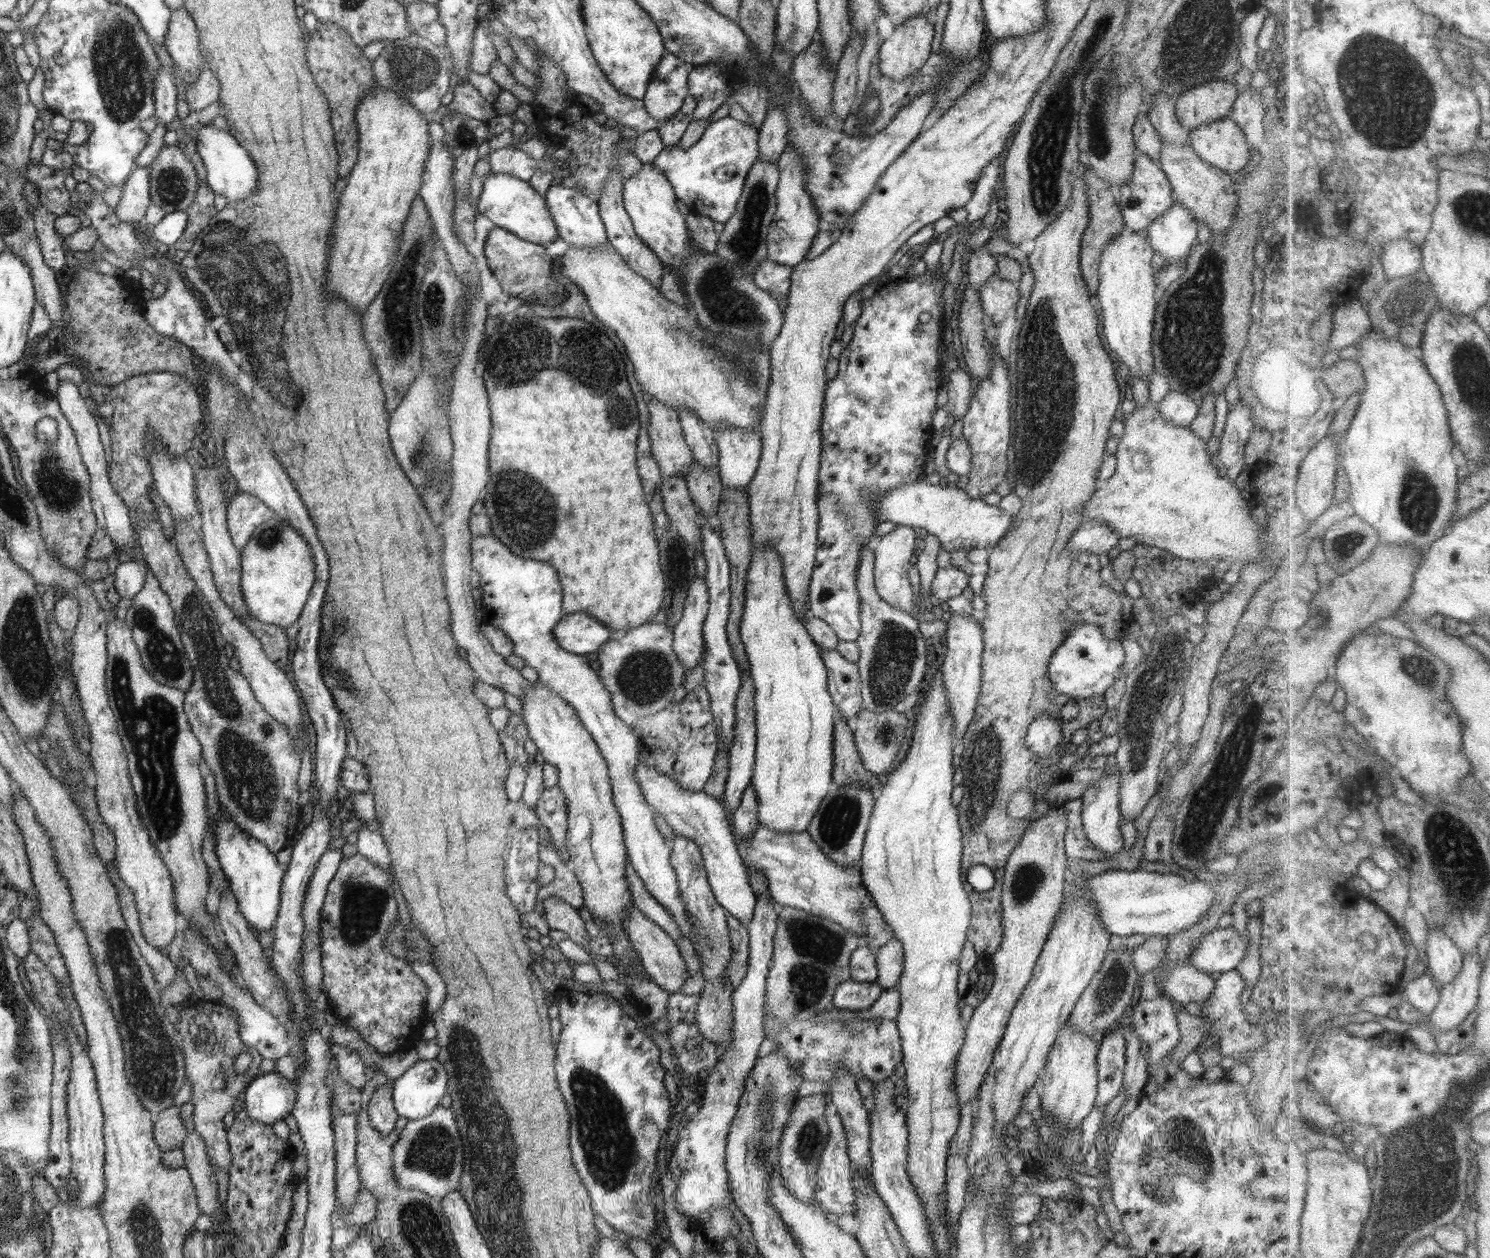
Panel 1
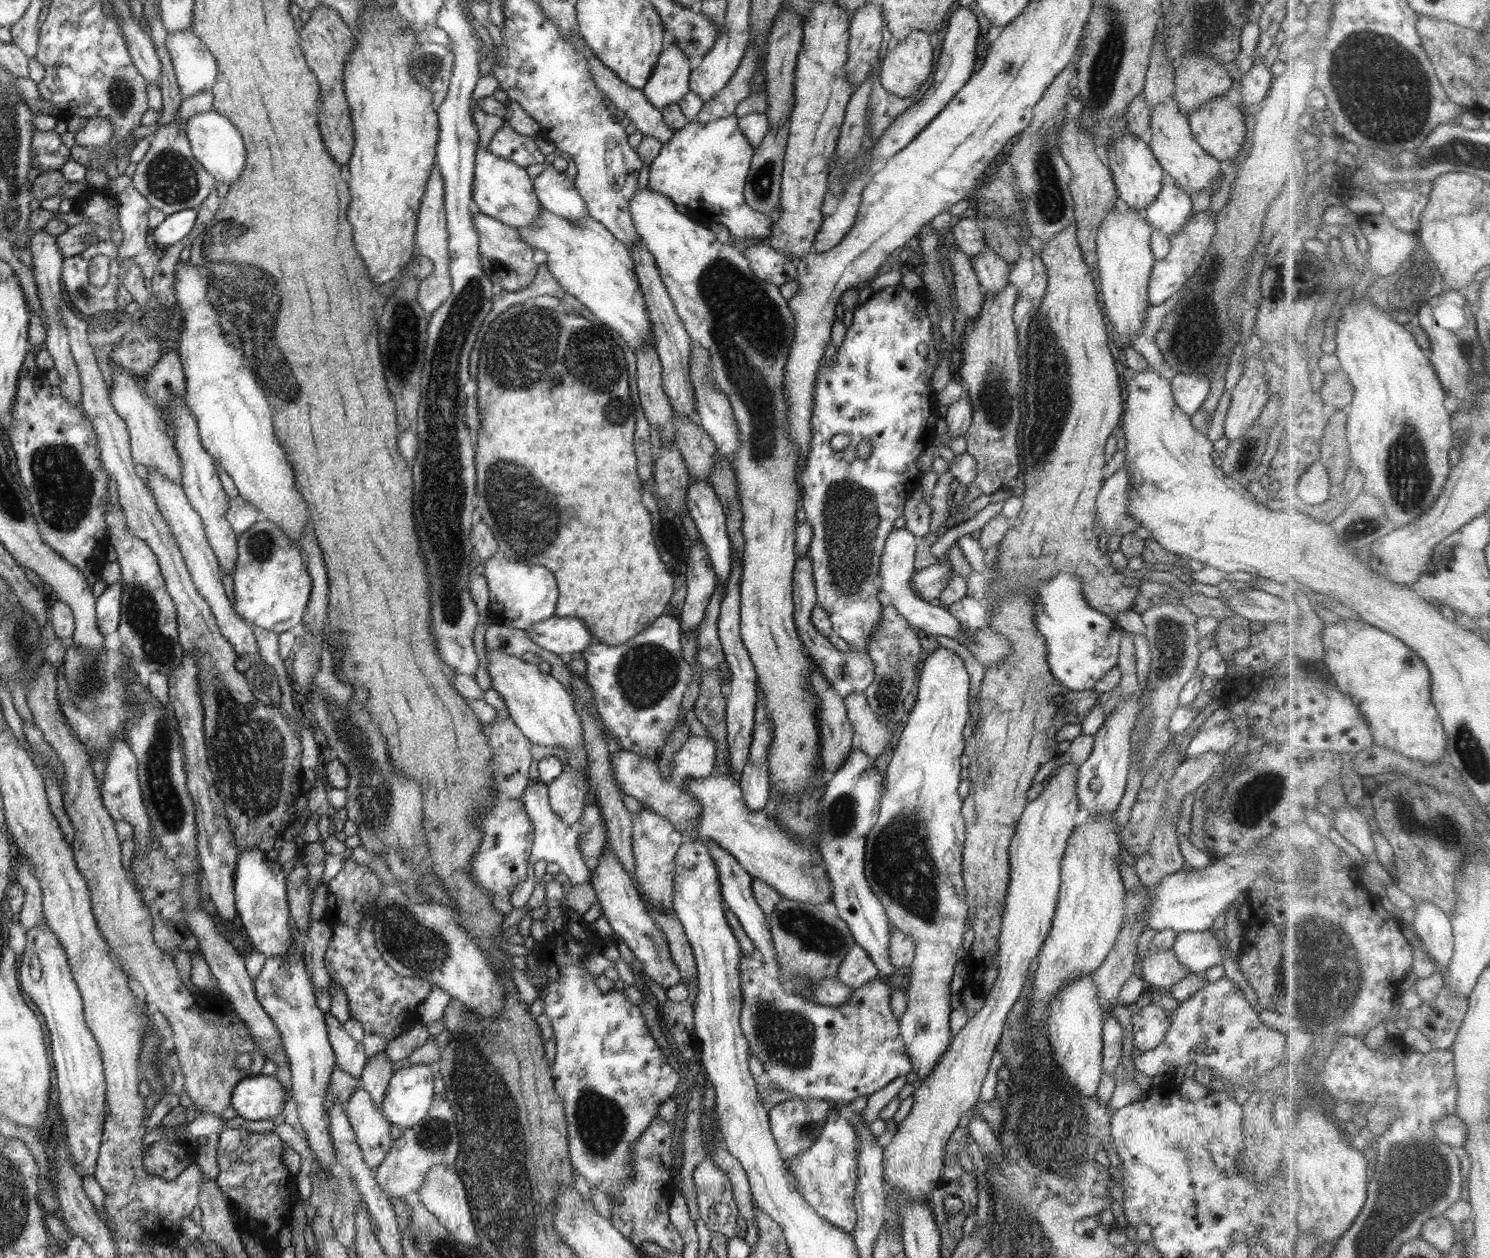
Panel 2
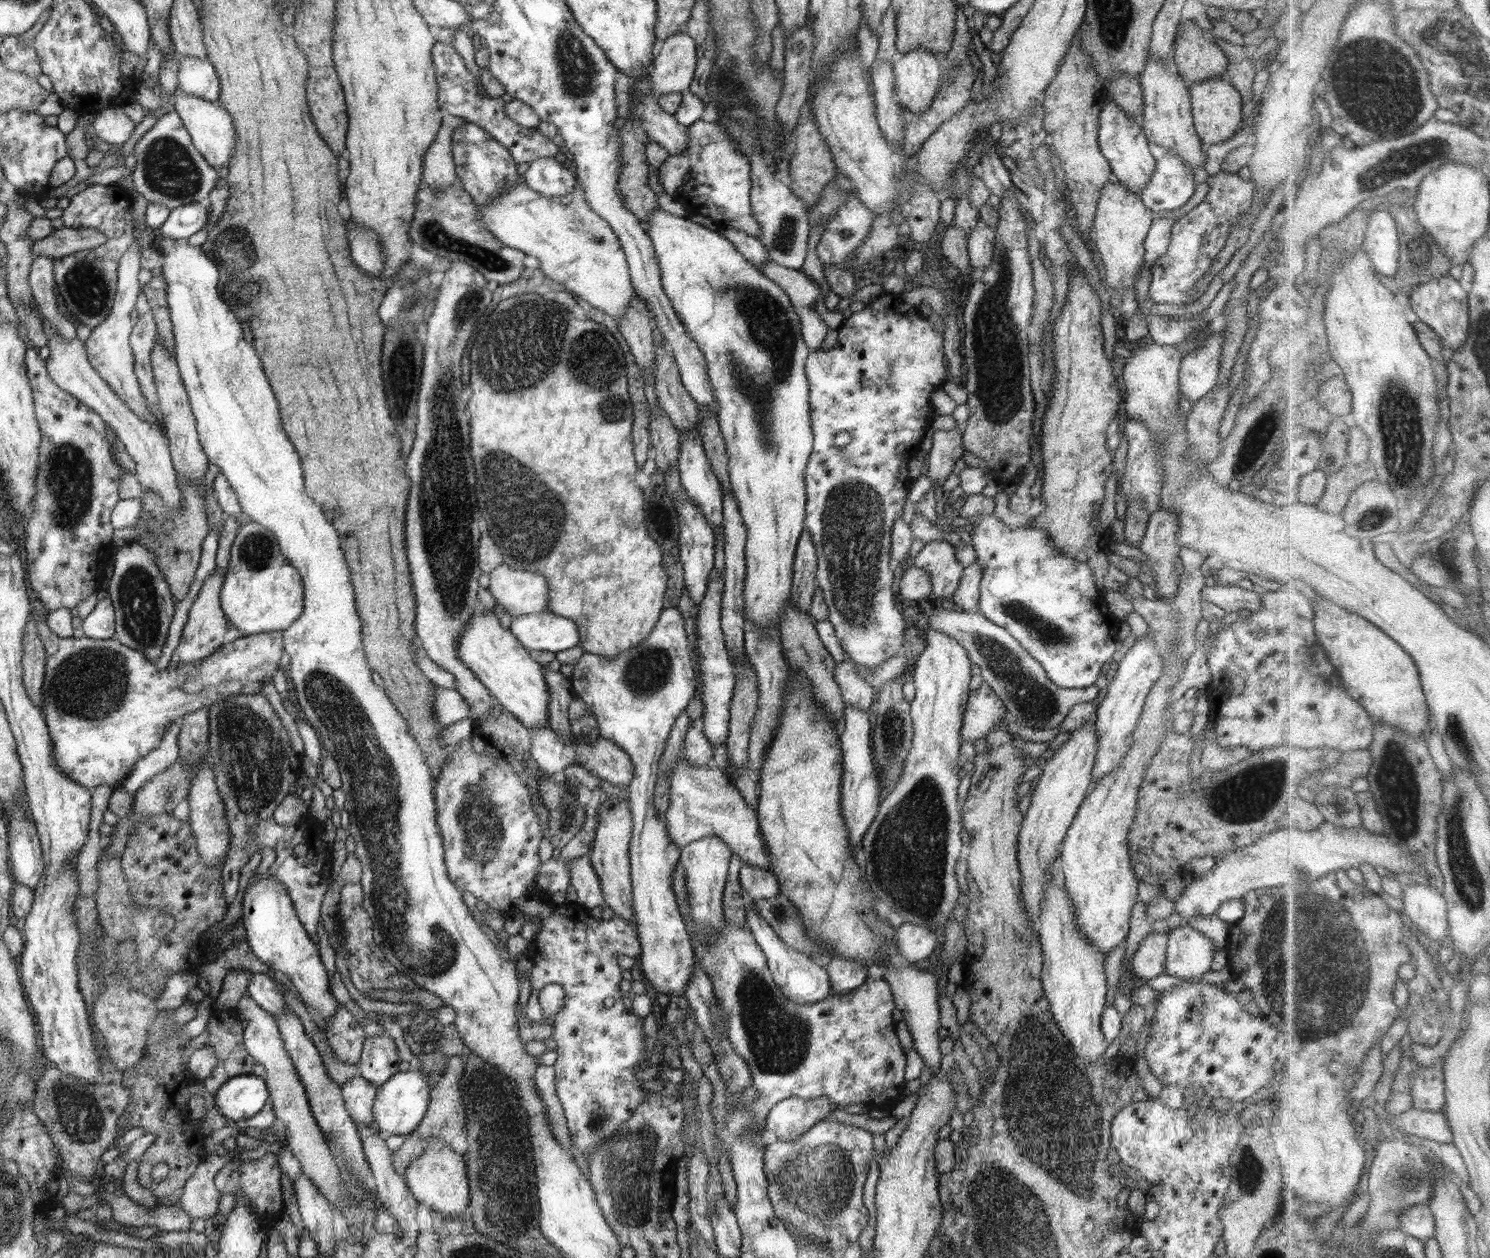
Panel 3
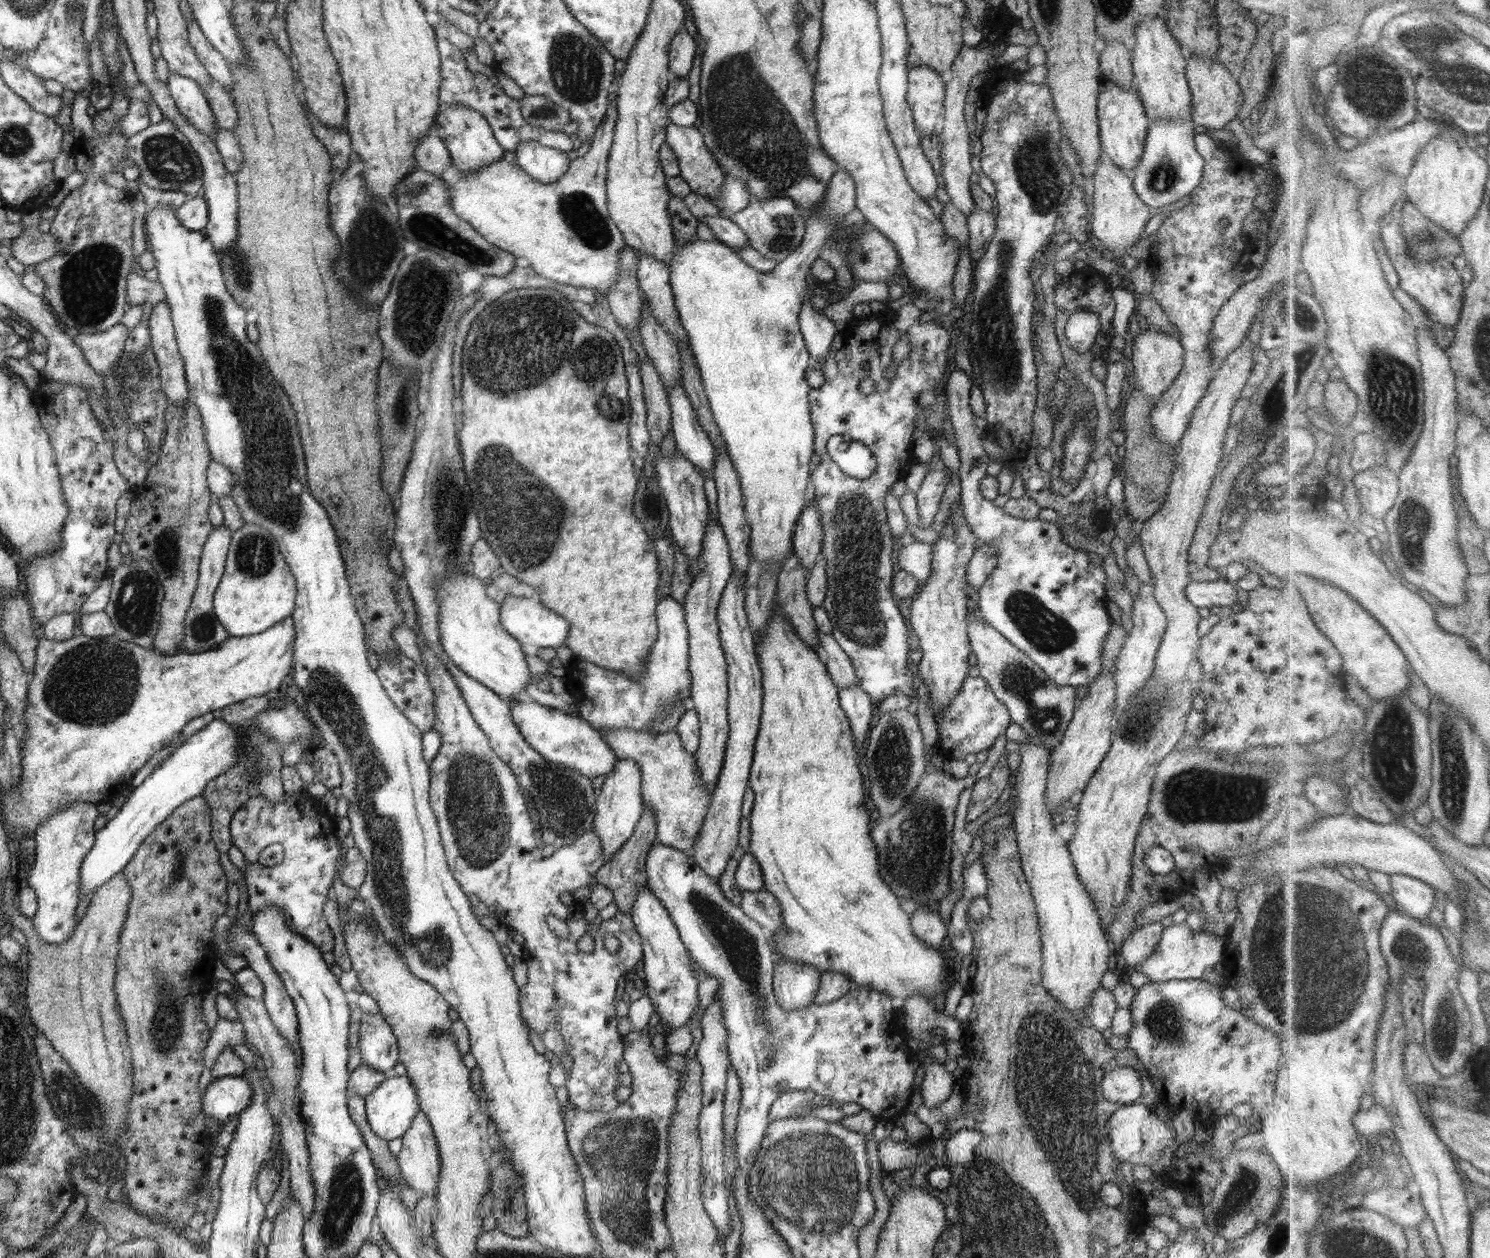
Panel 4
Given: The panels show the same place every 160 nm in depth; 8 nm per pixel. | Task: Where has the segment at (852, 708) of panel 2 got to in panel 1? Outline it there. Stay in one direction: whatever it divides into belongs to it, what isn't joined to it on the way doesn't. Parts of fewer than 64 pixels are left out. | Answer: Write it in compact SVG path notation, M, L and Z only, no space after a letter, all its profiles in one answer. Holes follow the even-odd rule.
M863 708L854 718L850 718L848 723L853 730L855 745L864 766L882 780L888 774L888 770L892 770L904 756L900 752L904 752L902 746L906 744L904 738L908 736L908 725L911 722L906 715L894 709L876 714Z

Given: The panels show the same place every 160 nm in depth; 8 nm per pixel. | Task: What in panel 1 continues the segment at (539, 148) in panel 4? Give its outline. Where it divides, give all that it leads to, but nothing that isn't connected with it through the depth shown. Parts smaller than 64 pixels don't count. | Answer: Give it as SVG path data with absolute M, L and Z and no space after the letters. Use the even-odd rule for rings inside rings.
M567 182L550 185L544 194L549 215L554 219L559 238L573 247L594 247L601 249L606 243L607 232L599 213L599 204L589 196L583 195Z

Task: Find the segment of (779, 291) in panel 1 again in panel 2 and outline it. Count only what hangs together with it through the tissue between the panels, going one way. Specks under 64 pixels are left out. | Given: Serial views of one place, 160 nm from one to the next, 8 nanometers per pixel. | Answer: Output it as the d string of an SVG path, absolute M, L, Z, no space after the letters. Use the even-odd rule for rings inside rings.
M768 242L747 246L743 255L748 259L756 278L765 280L767 283L780 287L781 284L796 278L796 262L770 246Z

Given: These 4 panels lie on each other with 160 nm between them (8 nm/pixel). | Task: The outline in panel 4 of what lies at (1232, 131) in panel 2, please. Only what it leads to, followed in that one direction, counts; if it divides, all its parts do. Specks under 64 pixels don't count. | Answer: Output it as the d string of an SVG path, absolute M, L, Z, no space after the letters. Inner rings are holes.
M1187 58L1185 73L1191 89L1191 120L1196 126L1204 126L1208 130L1229 128L1228 122L1234 120L1243 104L1243 94L1237 78L1231 75L1217 60L1208 58Z

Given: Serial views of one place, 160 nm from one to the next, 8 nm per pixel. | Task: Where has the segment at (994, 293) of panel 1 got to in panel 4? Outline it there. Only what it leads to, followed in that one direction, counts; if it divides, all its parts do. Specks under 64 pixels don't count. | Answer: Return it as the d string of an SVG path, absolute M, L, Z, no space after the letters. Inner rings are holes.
M976 206L967 216L967 227L969 230L967 247L978 255L994 236L997 227L995 215L991 211L982 210Z

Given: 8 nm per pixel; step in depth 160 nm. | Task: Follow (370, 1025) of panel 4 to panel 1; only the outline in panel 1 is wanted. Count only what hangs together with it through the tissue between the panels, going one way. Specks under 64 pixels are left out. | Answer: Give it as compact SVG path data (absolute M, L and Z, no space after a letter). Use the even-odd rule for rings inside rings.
M389 1083L381 1084L374 1090L367 1104L367 1112L374 1128L382 1135L388 1135L396 1128L400 1114L395 1107Z

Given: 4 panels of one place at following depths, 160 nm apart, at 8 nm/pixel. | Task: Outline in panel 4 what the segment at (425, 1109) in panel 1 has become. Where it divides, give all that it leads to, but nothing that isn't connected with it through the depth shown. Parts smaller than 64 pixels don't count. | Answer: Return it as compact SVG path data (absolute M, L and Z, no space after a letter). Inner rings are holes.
M388 1075L376 1091L365 1096L365 1110L368 1125L378 1138L388 1141L400 1138L409 1131L418 1112L421 1111L416 1085L412 1083L409 1076Z

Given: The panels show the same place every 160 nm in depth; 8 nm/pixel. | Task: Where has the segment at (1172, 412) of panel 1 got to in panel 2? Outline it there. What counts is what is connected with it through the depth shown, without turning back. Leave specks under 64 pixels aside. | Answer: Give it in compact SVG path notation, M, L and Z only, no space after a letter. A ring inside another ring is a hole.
M1175 372L1170 381L1176 404L1191 417L1207 399L1211 379L1202 373Z

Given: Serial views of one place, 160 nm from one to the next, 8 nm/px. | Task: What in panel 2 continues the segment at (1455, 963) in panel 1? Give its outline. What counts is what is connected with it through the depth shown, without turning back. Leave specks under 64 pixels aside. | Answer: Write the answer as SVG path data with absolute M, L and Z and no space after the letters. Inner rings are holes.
M1430 901L1416 906L1414 927L1425 942L1424 948L1446 972L1455 957L1455 928L1449 912Z

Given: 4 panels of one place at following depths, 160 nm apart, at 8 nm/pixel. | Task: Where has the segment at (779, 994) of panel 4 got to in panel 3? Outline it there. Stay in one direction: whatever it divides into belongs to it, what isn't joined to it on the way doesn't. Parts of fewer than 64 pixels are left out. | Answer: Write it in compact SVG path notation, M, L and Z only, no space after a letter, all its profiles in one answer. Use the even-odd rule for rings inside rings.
M748 894L745 896L745 909L747 924L757 940L759 947L766 956L767 965L770 969L774 983L782 989L784 996L795 1004L815 1004L832 995L832 985L827 970L818 966L803 952L788 946L774 931L773 928L753 909L752 899Z

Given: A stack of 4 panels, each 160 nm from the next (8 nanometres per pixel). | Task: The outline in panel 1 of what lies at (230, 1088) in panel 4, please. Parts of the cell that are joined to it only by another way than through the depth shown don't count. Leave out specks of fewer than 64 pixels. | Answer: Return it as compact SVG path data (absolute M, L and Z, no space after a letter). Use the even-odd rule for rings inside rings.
M272 1071L254 1077L243 1095L245 1112L250 1118L272 1125L292 1114L297 1102L297 1085Z

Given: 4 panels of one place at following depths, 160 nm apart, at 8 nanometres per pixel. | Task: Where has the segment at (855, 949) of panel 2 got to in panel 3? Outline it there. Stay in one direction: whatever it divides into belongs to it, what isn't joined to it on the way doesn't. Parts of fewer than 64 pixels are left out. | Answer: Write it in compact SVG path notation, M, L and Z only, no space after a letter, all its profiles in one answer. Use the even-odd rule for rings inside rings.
M832 956L831 962L826 966L832 985L832 995L842 995L858 989L869 977L867 969L868 967L857 960Z

